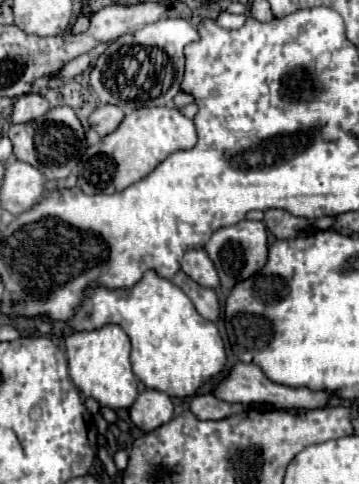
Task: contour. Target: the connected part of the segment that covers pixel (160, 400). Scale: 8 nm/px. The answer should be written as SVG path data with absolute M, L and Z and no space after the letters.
M143 390L135 404L129 408L131 422L145 432L159 428L161 424L169 422L173 416L173 402L165 392L159 390Z

